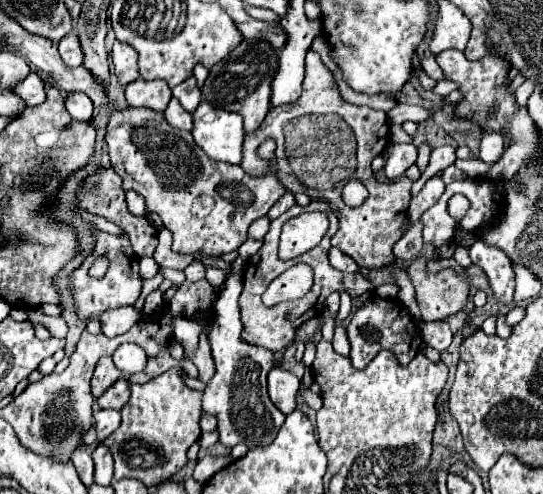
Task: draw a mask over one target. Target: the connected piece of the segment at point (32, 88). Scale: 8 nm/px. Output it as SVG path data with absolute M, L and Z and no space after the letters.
M30 72L28 78L18 84L18 94L26 100L28 106L38 106L38 104L42 104L42 102L46 100L44 80L42 80L36 72Z

